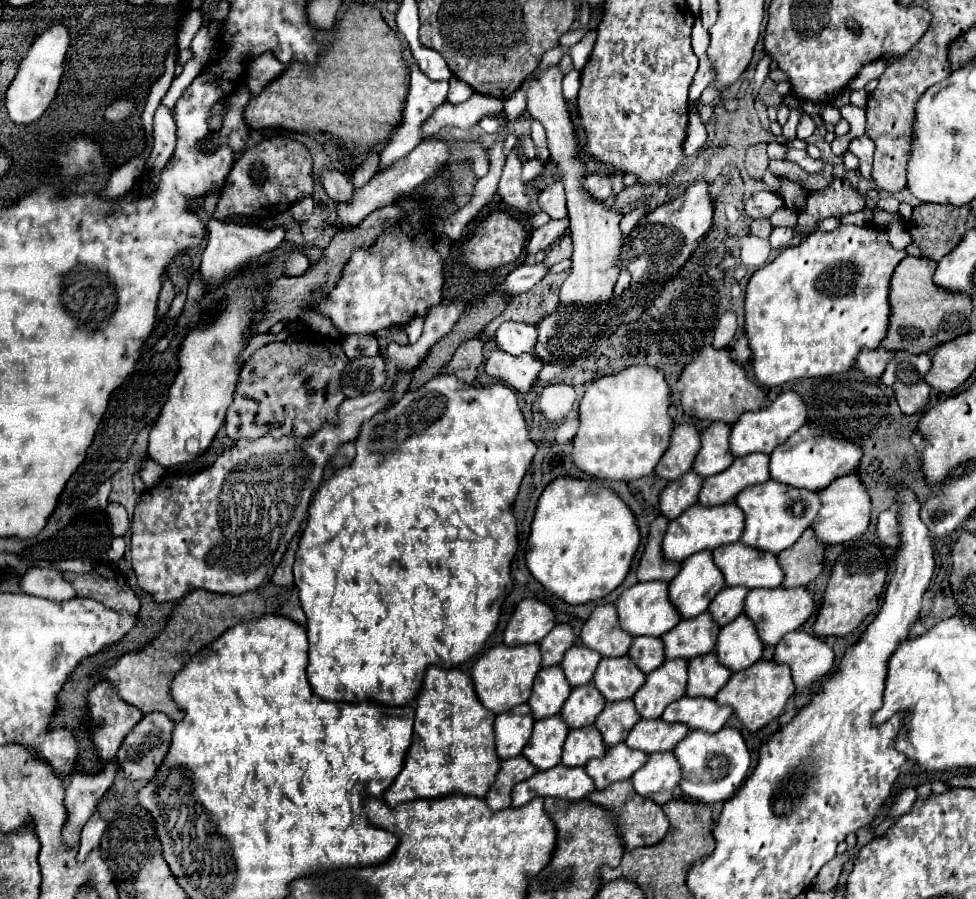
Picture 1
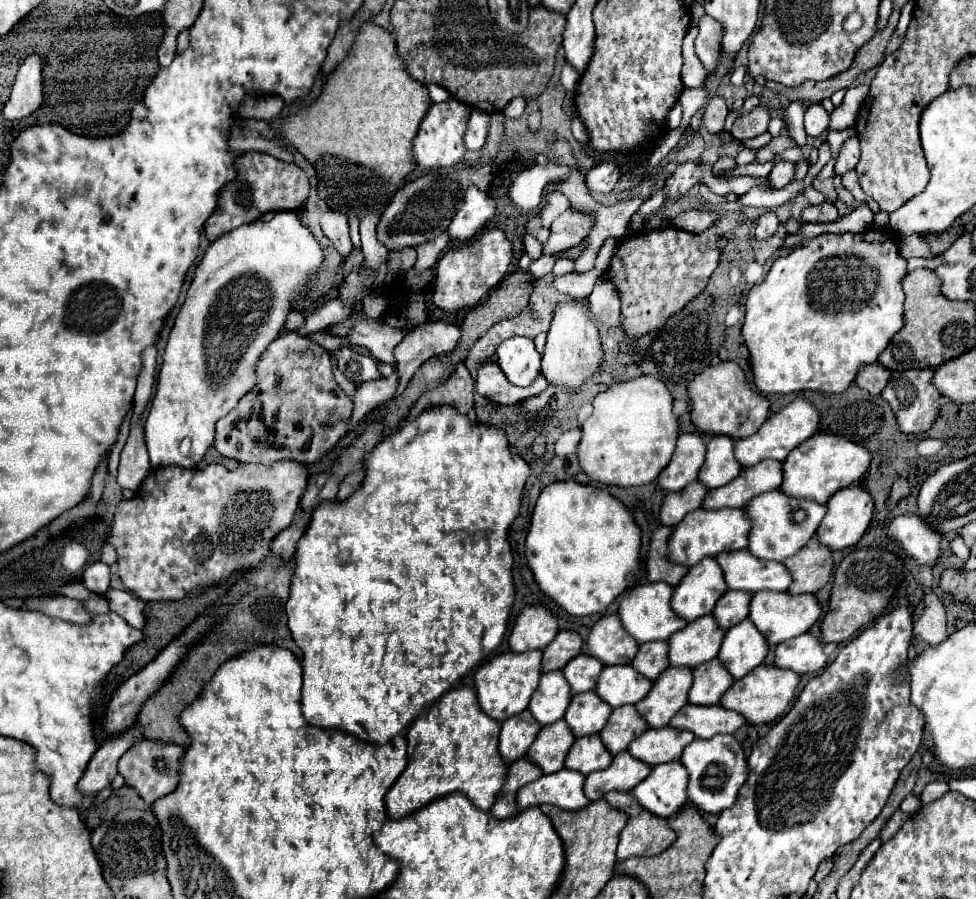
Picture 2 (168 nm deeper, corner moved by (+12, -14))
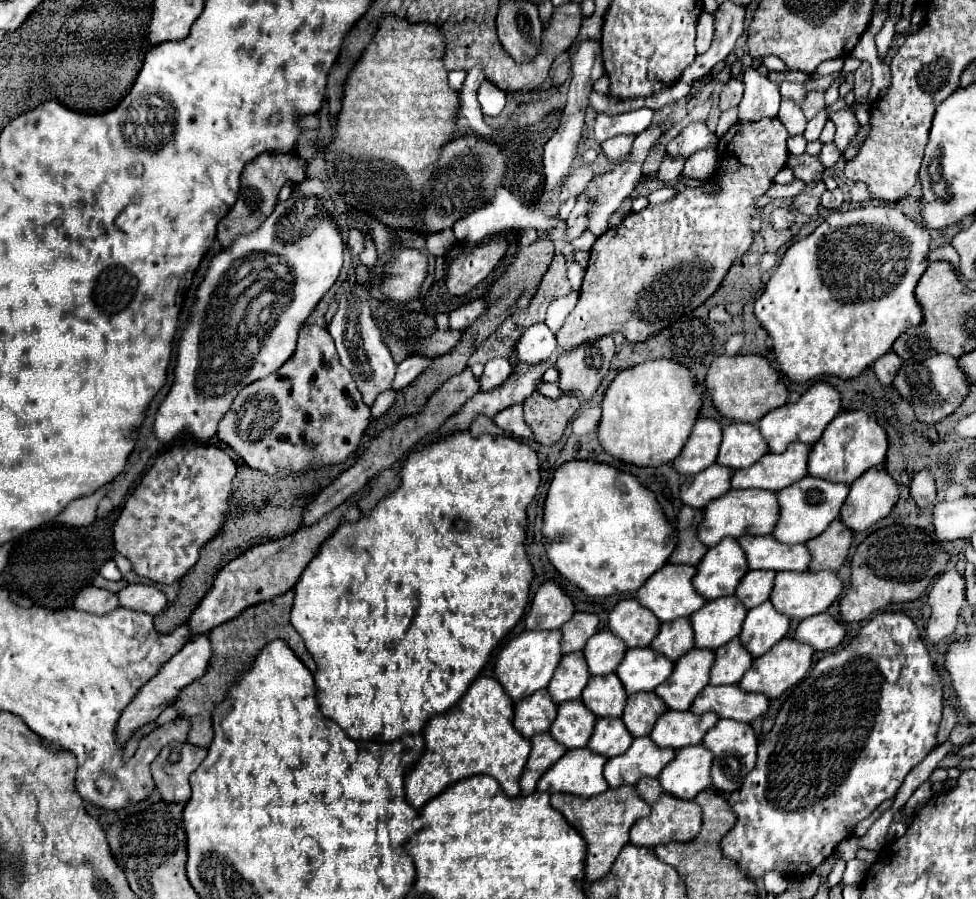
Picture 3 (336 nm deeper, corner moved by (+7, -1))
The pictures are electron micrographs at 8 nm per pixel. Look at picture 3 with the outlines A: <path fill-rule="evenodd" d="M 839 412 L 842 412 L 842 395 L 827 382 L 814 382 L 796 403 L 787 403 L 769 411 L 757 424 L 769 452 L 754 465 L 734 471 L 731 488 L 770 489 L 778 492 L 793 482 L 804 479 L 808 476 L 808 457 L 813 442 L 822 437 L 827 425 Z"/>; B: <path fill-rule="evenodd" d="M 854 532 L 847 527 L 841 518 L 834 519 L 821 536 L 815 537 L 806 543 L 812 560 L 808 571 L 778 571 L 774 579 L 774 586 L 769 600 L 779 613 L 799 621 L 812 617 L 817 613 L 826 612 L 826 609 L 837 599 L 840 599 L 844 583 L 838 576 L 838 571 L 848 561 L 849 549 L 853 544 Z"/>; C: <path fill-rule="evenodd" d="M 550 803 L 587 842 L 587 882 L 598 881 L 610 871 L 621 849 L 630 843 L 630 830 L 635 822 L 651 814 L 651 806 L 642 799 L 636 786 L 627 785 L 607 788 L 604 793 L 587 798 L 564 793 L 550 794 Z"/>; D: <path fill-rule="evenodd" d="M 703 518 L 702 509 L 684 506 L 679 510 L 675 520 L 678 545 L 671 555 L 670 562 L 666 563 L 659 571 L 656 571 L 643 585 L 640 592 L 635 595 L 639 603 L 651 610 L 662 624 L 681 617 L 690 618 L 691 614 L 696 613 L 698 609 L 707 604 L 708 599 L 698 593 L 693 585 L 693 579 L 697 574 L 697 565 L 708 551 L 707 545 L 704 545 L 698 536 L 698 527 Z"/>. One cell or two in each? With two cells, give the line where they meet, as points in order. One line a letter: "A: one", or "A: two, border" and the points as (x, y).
A: two, border (811, 444), (795, 440), (780, 453), (769, 452)
B: two, border (808, 571), (830, 570), (836, 572)
C: one
D: two, border (669, 562), (693, 564), (696, 566)

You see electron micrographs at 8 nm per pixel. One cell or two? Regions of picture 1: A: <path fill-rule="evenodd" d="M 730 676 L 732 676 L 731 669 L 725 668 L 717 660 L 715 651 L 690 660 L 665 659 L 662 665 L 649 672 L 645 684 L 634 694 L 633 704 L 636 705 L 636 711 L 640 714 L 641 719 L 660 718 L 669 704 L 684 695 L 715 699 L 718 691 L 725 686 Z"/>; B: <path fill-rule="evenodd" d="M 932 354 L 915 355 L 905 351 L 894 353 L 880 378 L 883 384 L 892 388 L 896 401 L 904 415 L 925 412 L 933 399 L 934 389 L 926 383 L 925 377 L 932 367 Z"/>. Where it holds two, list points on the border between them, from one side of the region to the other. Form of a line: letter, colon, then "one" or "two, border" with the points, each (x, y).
A: two, border (689, 660), (687, 663), (687, 681), (684, 689), (686, 694)
B: one

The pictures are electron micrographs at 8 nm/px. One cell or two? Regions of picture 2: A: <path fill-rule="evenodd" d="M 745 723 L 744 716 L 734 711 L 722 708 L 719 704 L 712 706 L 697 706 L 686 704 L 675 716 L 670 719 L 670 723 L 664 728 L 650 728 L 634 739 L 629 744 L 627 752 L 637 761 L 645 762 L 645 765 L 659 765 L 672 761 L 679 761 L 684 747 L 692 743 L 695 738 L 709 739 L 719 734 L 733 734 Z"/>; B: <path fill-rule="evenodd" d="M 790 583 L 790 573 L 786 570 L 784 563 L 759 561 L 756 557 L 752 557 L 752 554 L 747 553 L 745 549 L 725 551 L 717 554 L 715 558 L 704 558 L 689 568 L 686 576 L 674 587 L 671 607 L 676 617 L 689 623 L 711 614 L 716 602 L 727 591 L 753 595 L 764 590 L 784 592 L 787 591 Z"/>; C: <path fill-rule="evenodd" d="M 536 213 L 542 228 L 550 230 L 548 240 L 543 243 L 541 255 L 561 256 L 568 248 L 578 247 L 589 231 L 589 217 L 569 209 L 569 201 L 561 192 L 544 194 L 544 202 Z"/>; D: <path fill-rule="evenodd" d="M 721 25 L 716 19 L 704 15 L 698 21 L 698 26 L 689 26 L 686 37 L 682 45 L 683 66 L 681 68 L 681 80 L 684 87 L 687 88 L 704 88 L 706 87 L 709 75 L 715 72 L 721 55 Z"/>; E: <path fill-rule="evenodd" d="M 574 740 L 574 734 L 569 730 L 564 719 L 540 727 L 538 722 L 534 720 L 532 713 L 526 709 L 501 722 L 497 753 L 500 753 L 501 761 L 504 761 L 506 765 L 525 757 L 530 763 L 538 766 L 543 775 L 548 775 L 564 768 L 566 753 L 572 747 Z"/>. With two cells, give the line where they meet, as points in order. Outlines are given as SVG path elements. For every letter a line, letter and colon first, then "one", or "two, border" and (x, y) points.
A: two, border (667, 726), (675, 729), (687, 729), (695, 737)
B: two, border (715, 558), (723, 576), (724, 587), (727, 590)
C: two, border (569, 209), (566, 209), (550, 225), (550, 228)
D: two, border (697, 26), (697, 33), (693, 42), (694, 50), (708, 75)
E: two, border (540, 727), (535, 738), (527, 748), (525, 757)

